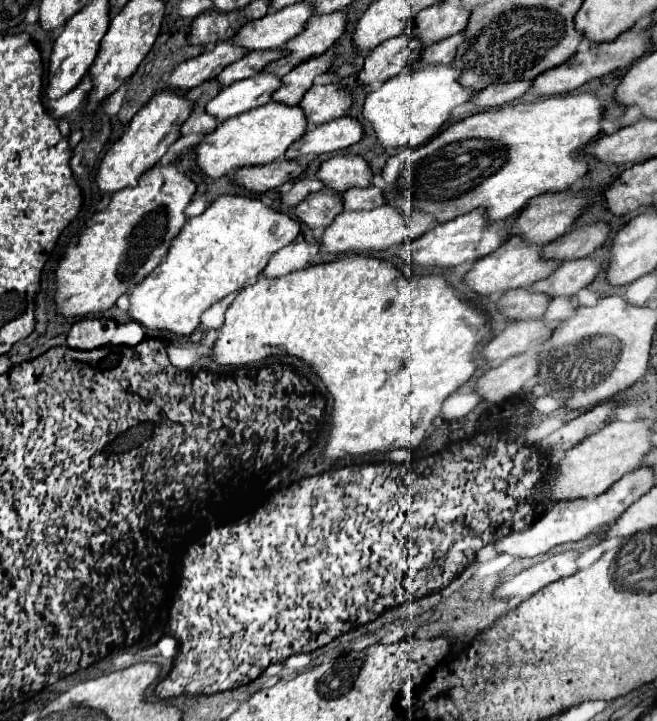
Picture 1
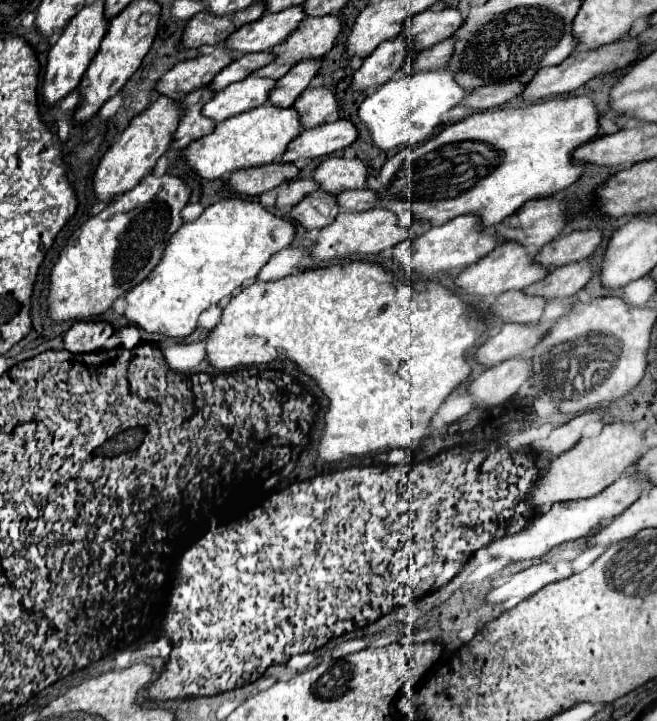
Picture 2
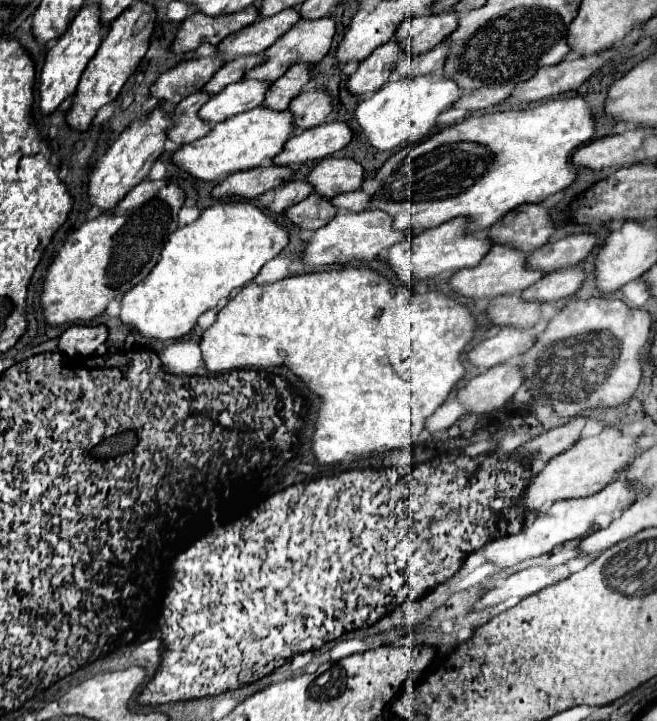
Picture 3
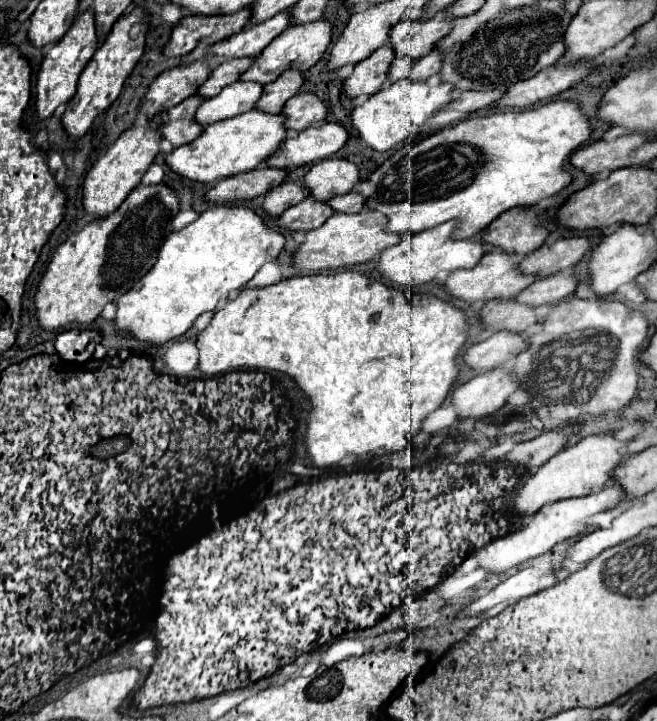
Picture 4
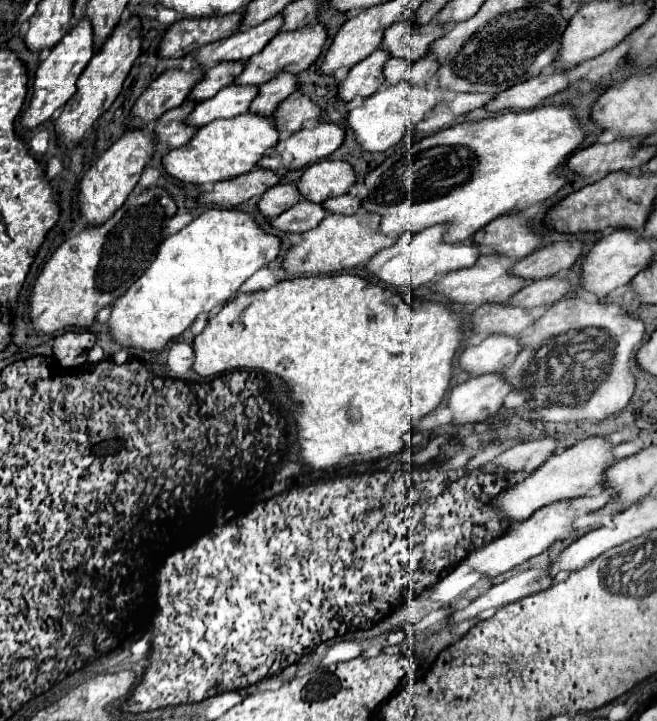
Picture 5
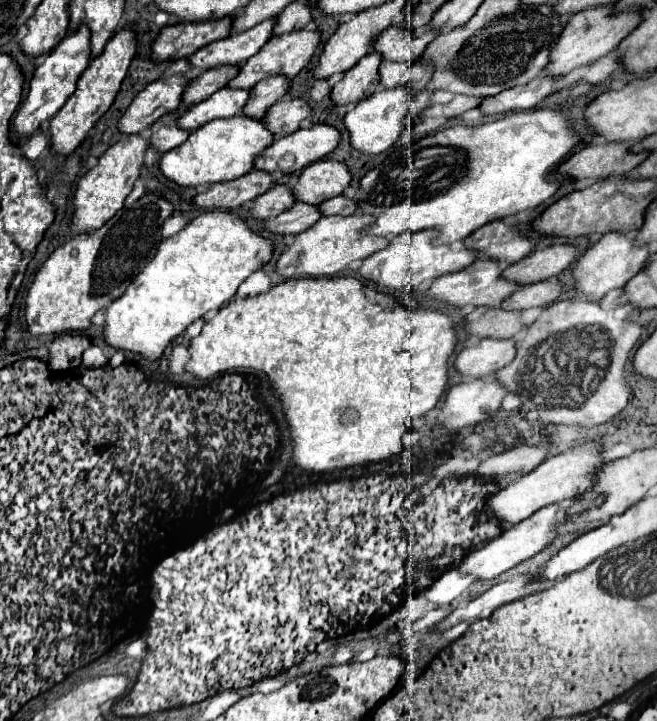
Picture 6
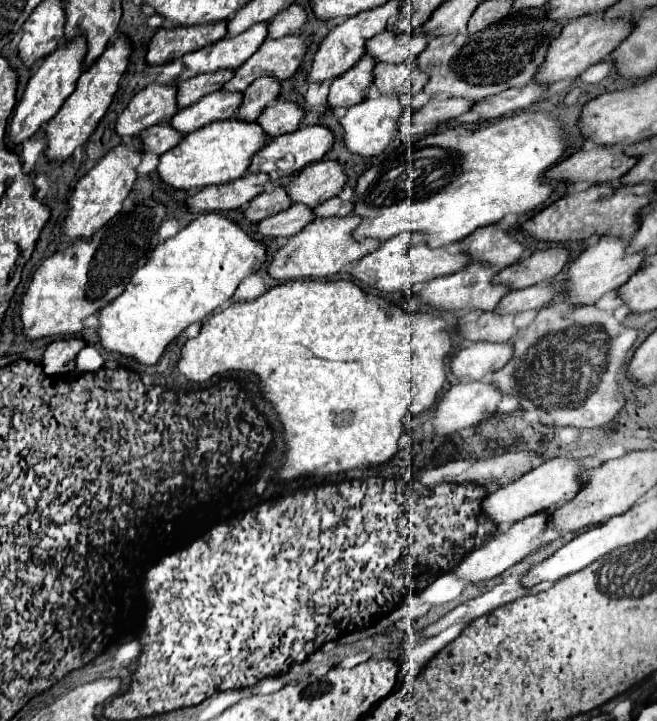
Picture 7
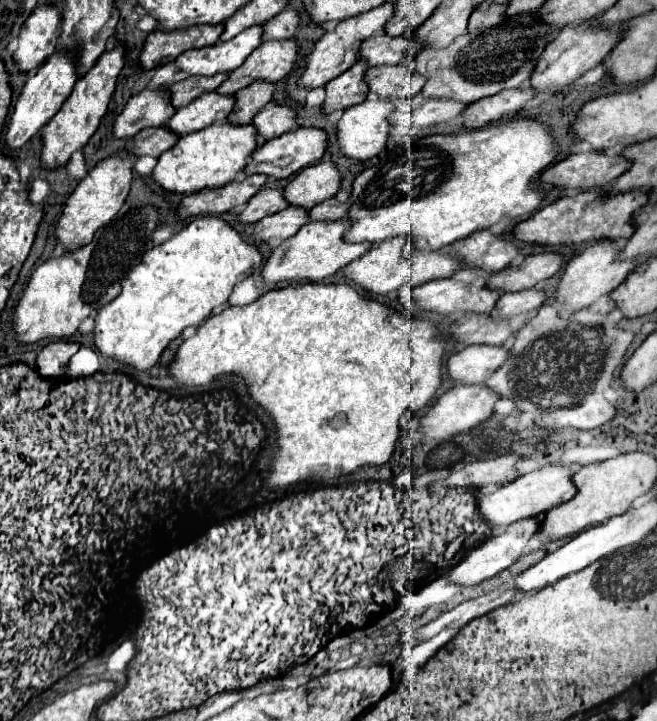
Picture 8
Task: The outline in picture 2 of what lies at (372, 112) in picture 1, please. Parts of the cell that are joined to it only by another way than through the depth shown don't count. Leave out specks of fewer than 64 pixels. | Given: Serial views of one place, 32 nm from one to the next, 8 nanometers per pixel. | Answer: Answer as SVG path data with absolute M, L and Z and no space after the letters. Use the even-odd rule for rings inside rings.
M446 68L440 72L418 72L388 80L384 86L366 96L358 108L358 118L368 128L374 146L380 150L390 150L402 144L416 146L434 134L440 124L440 116L460 104L464 96L466 92L454 82L454 72Z

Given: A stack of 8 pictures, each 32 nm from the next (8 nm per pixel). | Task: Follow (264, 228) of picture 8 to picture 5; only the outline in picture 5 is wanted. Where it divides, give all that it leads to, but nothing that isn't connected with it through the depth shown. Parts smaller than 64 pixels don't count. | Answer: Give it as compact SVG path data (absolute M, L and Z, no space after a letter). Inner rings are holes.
M300 200L290 210L282 212L278 218L270 220L270 226L280 230L280 232L288 232L288 234L298 232L298 234L302 234L308 228L316 228L324 216L328 216L328 212L320 204Z

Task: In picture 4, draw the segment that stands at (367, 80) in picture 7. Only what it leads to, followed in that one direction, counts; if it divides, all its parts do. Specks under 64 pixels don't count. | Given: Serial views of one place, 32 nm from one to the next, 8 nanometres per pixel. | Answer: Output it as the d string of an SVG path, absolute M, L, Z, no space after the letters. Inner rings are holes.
M382 46L374 50L366 60L354 66L354 72L350 74L350 78L342 82L342 92L348 98L358 98L362 94L370 96L378 92L388 78L386 70L392 60L394 60L394 52L390 46Z

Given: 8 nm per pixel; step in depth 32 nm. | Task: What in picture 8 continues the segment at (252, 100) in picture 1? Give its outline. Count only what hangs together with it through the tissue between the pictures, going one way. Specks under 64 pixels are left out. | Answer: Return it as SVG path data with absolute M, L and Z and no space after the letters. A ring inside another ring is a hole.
M210 92L198 96L192 104L178 108L174 116L164 124L164 128L178 136L184 136L206 126L212 126L214 122L226 122L226 116L232 112L232 108L234 96L220 96L216 92Z

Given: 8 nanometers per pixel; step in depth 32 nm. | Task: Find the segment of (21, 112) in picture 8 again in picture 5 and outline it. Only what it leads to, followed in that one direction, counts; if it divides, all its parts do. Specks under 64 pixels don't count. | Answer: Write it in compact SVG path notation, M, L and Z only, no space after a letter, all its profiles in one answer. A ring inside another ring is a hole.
M86 18L80 20L80 24L76 28L72 28L40 62L36 74L34 74L34 82L32 82L32 96L30 100L24 104L20 116L18 116L18 126L24 130L34 130L38 124L50 120L54 116L54 112L58 108L62 108L66 104L68 98L74 96L76 92L76 80L78 76L84 72L84 68L88 66L90 58L94 54L94 46L92 46L92 28L90 22Z

